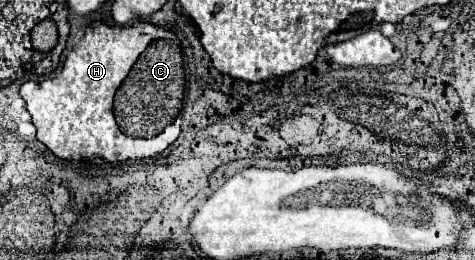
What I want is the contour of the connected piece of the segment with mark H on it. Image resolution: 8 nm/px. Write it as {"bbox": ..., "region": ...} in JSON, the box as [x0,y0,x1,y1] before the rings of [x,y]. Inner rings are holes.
{"bbox":[20,22,180,162],"region":[[[136,22],[132,26],[88,26],[82,40],[70,50],[64,68],[56,78],[42,82],[30,80],[20,88],[28,112],[32,114],[32,124],[38,128],[36,138],[64,160],[124,162],[130,158],[150,158],[166,150],[180,134],[180,116],[174,122],[168,122],[166,116],[162,120],[158,114],[148,122],[150,130],[142,132],[142,136],[128,136],[118,128],[112,114],[112,98],[120,82],[128,76],[146,46],[160,36],[162,28],[150,22]],[[144,134],[150,138],[144,138]]]}

